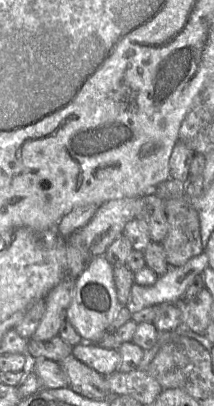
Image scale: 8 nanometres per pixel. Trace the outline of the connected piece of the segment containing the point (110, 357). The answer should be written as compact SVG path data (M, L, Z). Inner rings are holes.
M84 342L75 345L72 356L106 376L118 370L121 357L118 349L107 349Z

